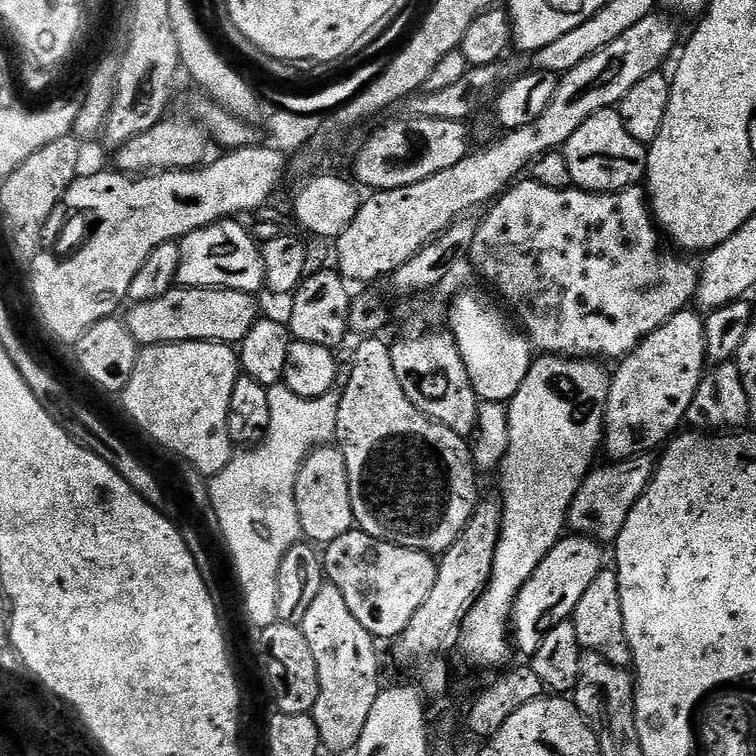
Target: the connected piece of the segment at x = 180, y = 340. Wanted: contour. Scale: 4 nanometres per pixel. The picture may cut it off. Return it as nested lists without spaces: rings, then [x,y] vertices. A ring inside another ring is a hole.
[[[171,288],[162,298],[132,304],[126,323],[137,345],[185,344],[201,340],[207,344],[239,345],[256,325],[257,297],[250,292],[225,288]]]

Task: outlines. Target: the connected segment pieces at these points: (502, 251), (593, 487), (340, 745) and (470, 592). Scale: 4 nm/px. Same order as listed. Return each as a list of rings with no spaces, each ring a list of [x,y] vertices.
[[[524,178],[513,183],[484,214],[484,221],[476,225],[467,259],[512,307],[511,315],[522,325],[537,353],[616,362],[629,356],[675,312],[685,311],[695,301],[700,281],[697,261],[695,264],[695,259],[684,254],[671,256],[660,245],[662,233],[652,219],[643,187],[623,188],[620,192],[586,192],[575,186],[554,190]]]
[[[648,454],[629,460],[617,460],[609,465],[609,468],[593,467],[587,478],[580,483],[578,494],[572,499],[566,524],[575,535],[601,542],[616,541],[622,534],[622,526],[626,526],[626,518],[630,518],[630,510],[634,510],[638,498],[642,498],[656,471],[656,460]]]
[[[327,582],[306,609],[306,618],[302,618],[299,627],[306,634],[306,642],[310,642],[310,651],[318,666],[318,702],[314,702],[310,714],[318,726],[321,745],[327,751],[329,748],[332,752],[351,753],[358,738],[362,738],[366,718],[370,718],[370,710],[382,691],[377,641],[350,614],[338,586]]]
[[[477,499],[474,514],[466,522],[462,534],[458,534],[454,546],[450,546],[450,550],[446,550],[439,557],[430,594],[426,594],[422,606],[418,606],[406,630],[402,630],[402,634],[394,641],[396,656],[402,663],[415,665],[435,657],[439,653],[436,651],[447,642],[448,635],[461,627],[464,613],[468,611],[472,601],[484,591],[492,576],[494,550],[500,537],[501,511],[502,504],[499,499]]]

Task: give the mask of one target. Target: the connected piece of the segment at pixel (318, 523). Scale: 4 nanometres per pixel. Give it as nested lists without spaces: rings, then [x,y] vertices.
[[[318,447],[313,452],[309,452],[308,457],[301,462],[296,479],[296,505],[300,531],[313,545],[327,546],[330,542],[334,542],[334,538],[342,538],[342,534],[353,531],[354,510],[350,506],[350,482],[346,478],[346,462],[342,458],[339,447]]]

